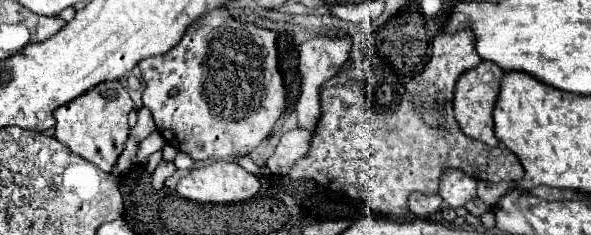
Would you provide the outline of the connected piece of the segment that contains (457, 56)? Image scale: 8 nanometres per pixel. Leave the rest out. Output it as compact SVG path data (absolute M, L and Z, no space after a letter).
M461 30L457 34L437 34L433 40L433 54L425 70L409 82L409 90L405 92L399 108L387 114L373 114L365 106L363 82L349 82L343 86L331 86L321 90L321 118L317 122L315 134L311 138L311 148L305 158L295 162L291 168L291 178L311 178L321 186L343 192L353 199L367 203L377 214L385 214L391 218L404 217L409 212L407 198L411 192L435 194L439 190L439 176L447 170L463 170L475 180L483 182L517 182L523 178L523 166L519 158L509 152L505 146L489 148L483 142L477 142L465 136L459 124L453 118L453 90L459 76L481 62L479 54L473 46L473 34L469 30Z

